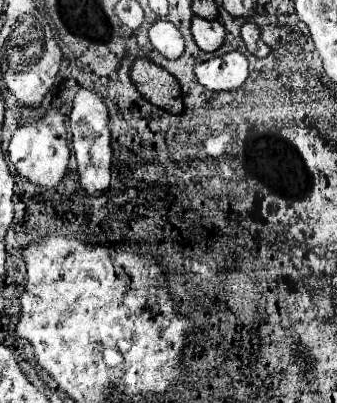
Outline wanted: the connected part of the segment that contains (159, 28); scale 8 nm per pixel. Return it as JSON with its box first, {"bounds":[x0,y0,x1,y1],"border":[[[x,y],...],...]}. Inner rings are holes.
{"bounds":[148,19,184,59],"border":[[[160,19],[150,25],[148,39],[154,49],[158,49],[166,59],[178,59],[184,53],[184,39],[180,31],[166,19]]]}

